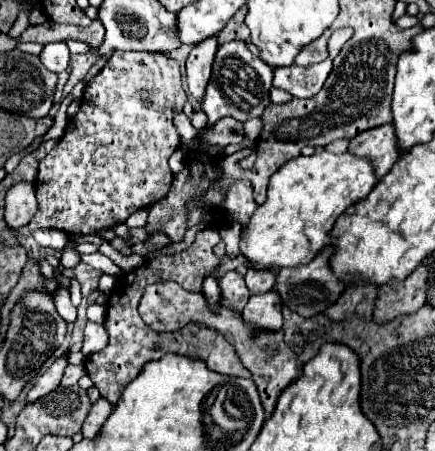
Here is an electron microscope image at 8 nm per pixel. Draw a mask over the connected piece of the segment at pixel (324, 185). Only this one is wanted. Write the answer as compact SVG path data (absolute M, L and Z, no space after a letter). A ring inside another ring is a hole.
M320 151L310 157L296 157L282 165L270 179L268 199L260 205L240 239L244 253L256 269L280 269L310 263L318 251L332 245L332 227L336 219L358 199L366 197L378 183L376 169L366 157L350 151L334 155Z

